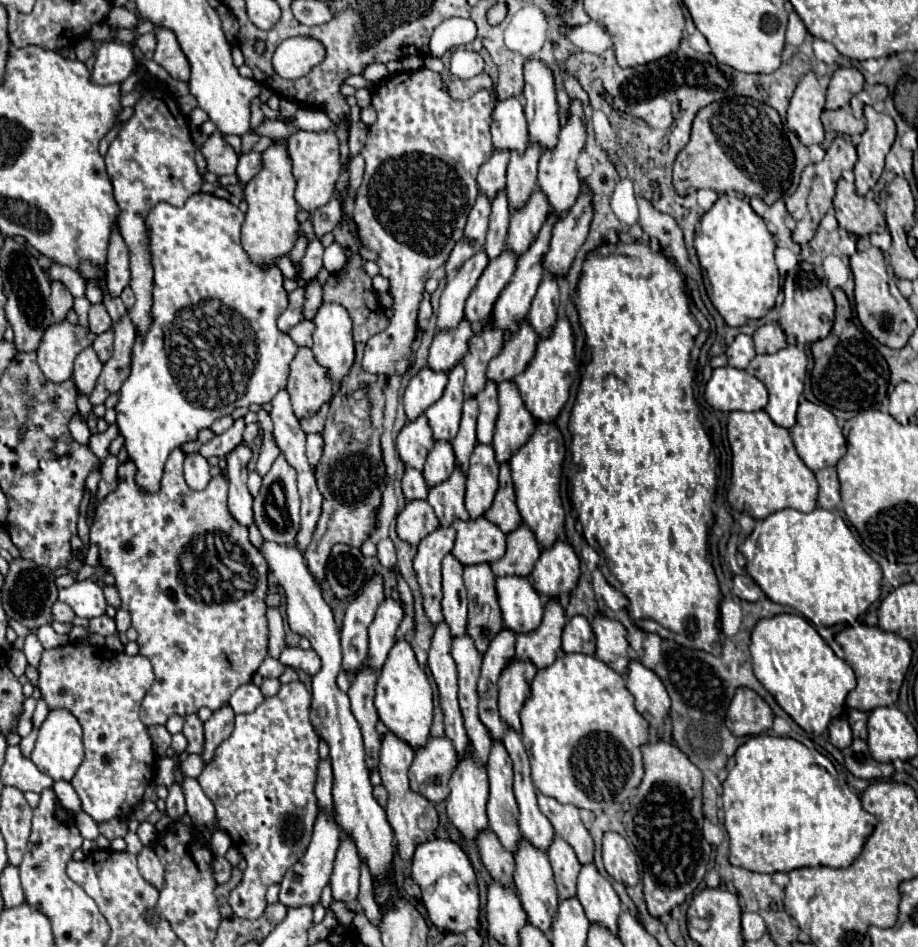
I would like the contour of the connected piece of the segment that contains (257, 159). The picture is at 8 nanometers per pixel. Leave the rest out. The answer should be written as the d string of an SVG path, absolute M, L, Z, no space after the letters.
M251 150L251 152L239 156L239 166L237 166L239 182L247 184L259 170L261 170L261 152Z

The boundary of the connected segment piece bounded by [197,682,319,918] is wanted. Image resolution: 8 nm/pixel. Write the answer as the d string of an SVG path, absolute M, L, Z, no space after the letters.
M301 682L283 684L277 696L265 698L265 702L251 714L241 714L235 718L233 734L215 748L215 756L203 774L197 778L203 792L215 806L217 826L227 832L233 840L233 846L247 860L241 884L231 890L229 904L233 912L241 918L257 918L265 912L265 892L267 886L279 884L285 872L305 854L309 846L313 824L317 818L317 798L315 798L315 776L319 764L319 736L313 732L309 722L311 694Z

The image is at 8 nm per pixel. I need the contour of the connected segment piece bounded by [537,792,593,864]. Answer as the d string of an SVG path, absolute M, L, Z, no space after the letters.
M537 792L537 798L539 808L553 824L555 834L573 846L579 862L593 862L593 838L579 818L579 808L573 804L561 804L555 798L549 798L541 792Z

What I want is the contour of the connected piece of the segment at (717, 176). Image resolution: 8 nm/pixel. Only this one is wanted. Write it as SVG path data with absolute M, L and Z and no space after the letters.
M745 96L725 98L697 112L691 140L677 154L673 164L673 186L681 196L701 188L711 188L719 194L735 190L749 198L757 196L765 204L773 204L791 186L793 160L781 118L771 106Z

